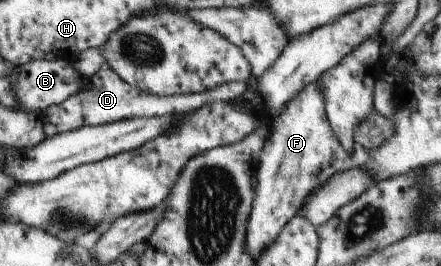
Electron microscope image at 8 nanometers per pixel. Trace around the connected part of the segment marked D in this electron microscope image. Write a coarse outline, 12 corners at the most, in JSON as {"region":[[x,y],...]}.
{"region":[[103,66],[41,115],[51,137],[235,102],[251,82],[155,96]]}

